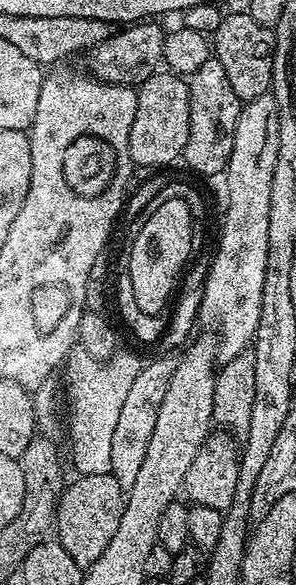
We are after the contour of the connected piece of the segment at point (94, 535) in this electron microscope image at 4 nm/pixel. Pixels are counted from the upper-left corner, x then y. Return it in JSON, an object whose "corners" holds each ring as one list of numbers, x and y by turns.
{"corners":[[83,474,75,479,74,483,71,481,63,489,57,501,56,532,58,530,58,534,56,534,56,541,64,548,64,552,68,552,68,556,72,556,72,560,76,560,78,566,85,568,96,564,96,560,100,560,100,555,104,553,104,548,108,548,108,543,112,541,112,536,120,524,120,516,124,512,126,495,111,474,104,476]]}

